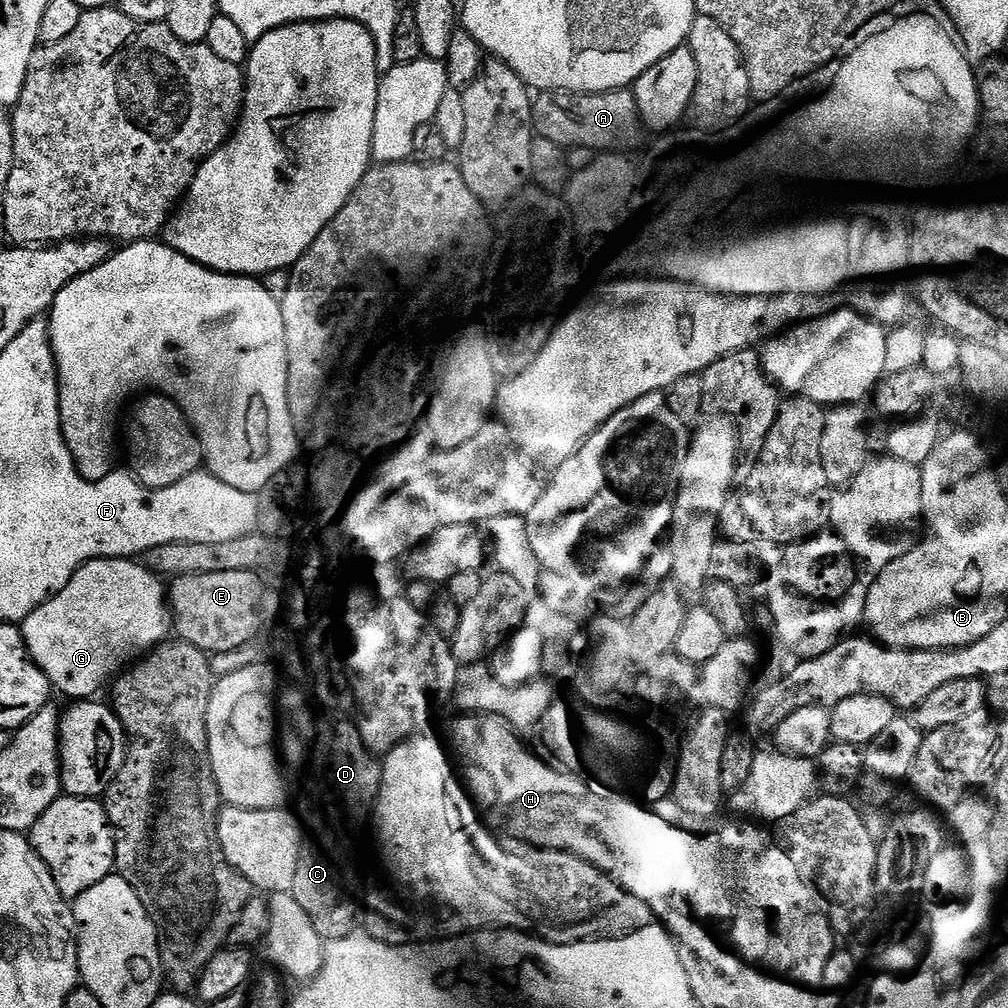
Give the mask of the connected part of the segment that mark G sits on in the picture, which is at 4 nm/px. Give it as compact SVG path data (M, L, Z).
M130 558L87 561L83 565L84 572L73 571L63 581L59 591L24 617L22 644L26 649L27 659L44 673L44 677L57 693L80 696L76 698L92 698L99 690L100 683L123 662L124 656L130 655L135 648L140 648L143 644L151 645L152 635L163 626L164 612L160 609L157 577L149 572L143 563L134 564L132 561L134 560Z

